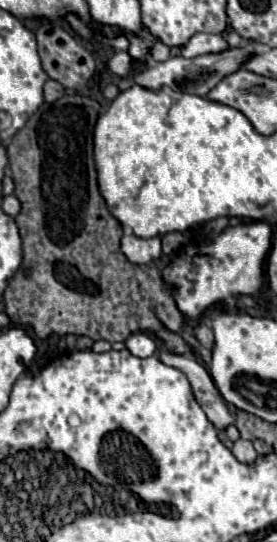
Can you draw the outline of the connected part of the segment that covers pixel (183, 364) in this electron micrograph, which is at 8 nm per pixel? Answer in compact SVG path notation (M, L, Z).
M161 351L159 359L165 365L175 367L181 373L185 373L185 377L189 379L189 383L193 387L193 395L195 395L197 403L205 411L207 419L215 425L215 429L227 429L233 423L233 417L231 417L231 413L225 405L225 399L221 399L221 393L217 391L211 375L207 373L207 369L195 357L173 355L173 353Z

